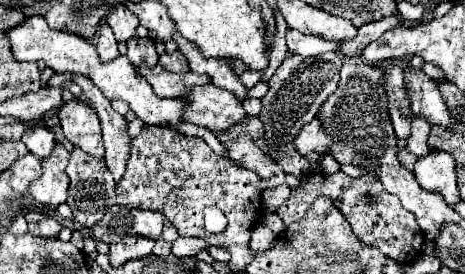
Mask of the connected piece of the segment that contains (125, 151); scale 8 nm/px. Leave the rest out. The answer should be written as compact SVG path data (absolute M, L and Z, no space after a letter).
M72 75L72 81L78 83L82 87L82 91L94 103L94 111L100 117L102 133L104 133L104 145L106 145L104 163L110 169L114 181L118 183L126 173L126 161L130 155L130 137L126 133L126 119L110 107L110 101L102 95L100 89L96 89L96 87L88 89L88 85L92 85L92 81L88 77Z

